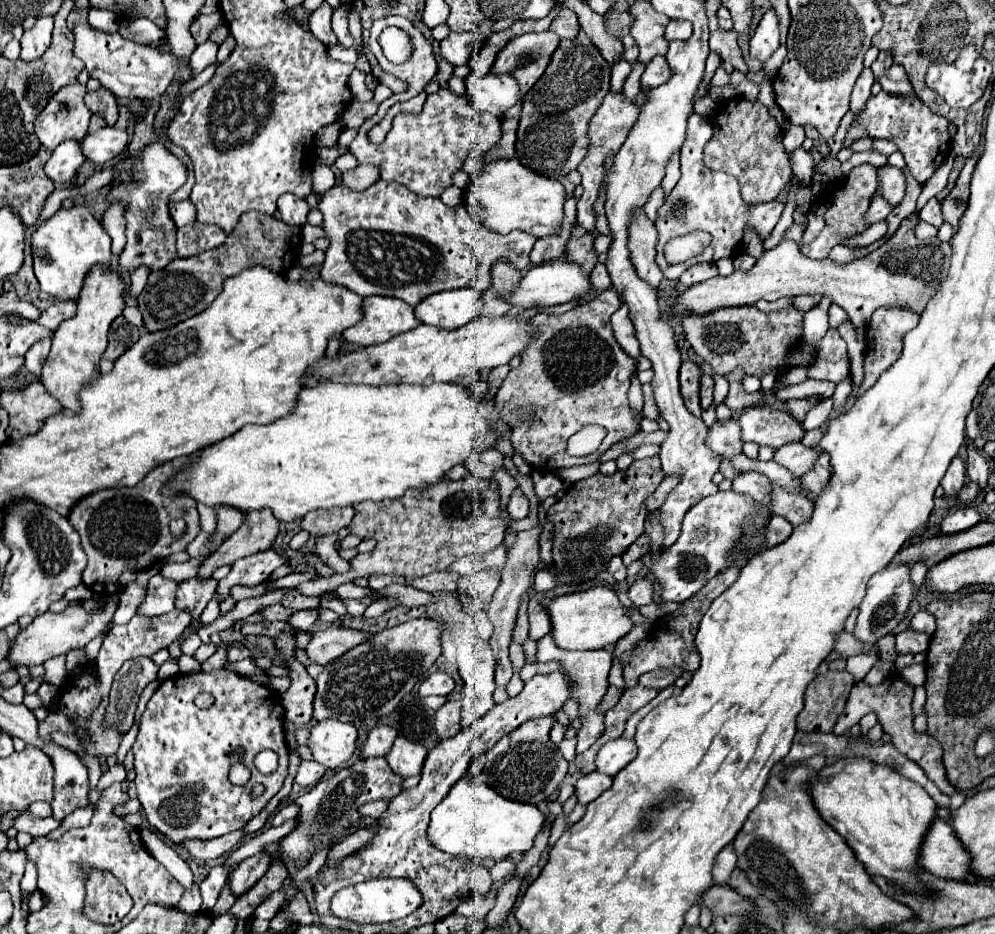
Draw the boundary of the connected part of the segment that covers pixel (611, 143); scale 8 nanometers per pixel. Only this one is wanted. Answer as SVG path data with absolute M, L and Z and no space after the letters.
M609 91L605 95L605 99L601 101L601 105L597 107L597 113L591 117L589 121L589 129L587 129L587 137L589 137L589 149L587 149L587 157L581 161L581 165L577 167L577 171L581 173L583 177L583 195L581 199L577 201L577 217L579 217L579 223L589 229L589 231L595 231L595 221L597 221L597 215L593 211L593 203L597 201L599 197L599 191L603 187L603 177L605 177L605 159L615 155L617 149L621 147L621 143L625 143L625 137L629 135L629 129L635 125L637 121L637 113L640 109L637 109L625 95L623 91Z

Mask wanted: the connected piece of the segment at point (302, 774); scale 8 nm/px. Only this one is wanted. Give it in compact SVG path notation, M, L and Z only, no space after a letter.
M301 761L295 783L299 783L303 789L313 787L315 783L319 783L319 779L325 775L325 767L319 765L317 761Z

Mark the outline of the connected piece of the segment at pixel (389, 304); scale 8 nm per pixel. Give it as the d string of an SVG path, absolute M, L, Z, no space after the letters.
M365 297L361 313L363 319L341 333L347 343L359 347L385 343L419 325L413 315L413 307L393 297Z

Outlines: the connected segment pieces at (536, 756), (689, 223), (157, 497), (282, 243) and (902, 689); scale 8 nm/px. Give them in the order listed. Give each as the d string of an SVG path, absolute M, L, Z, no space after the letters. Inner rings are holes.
M553 717L533 719L509 733L509 737L497 741L497 745L487 753L487 763L481 779L499 795L521 803L537 805L539 801L553 795L567 773L567 761L563 761L559 747L549 739L549 729L553 723Z
M699 115L689 117L685 145L681 147L681 179L677 181L675 189L667 195L665 203L657 209L657 219L655 219L655 227L659 231L657 265L661 267L661 271L667 279L679 279L681 273L695 263L705 263L705 261L715 263L721 257L733 257L739 251L739 247L743 245L743 231L747 227L753 227L763 239L769 237L783 211L783 205L779 201L769 201L769 203L761 203L761 205L745 205L739 195L739 185L737 185L735 177L729 177L729 173L721 173L721 171L713 171L713 169L705 167L703 147L709 143L711 137L713 137L713 127L709 125L707 119L703 119ZM695 229L703 229L703 231L711 233L713 239L711 239L709 247L701 255L697 255L697 261L669 265L663 255L665 243L677 235L687 235Z
M179 457L169 463L155 467L141 483L135 487L105 489L81 499L69 513L69 523L81 537L81 547L85 549L89 563L83 573L83 583L97 595L115 595L121 591L119 575L123 571L145 571L161 563L167 555L185 551L185 547L199 535L199 513L191 497L179 495L169 499L161 495L161 485L185 465L189 457ZM183 517L187 521L187 535L173 539L169 533L169 521Z
M247 211L245 217L241 217L239 225L233 229L233 233L229 233L225 243L219 245L217 249L187 259L173 259L165 269L149 273L149 281L137 297L139 311L143 315L147 331L169 329L201 313L221 293L223 281L227 277L235 277L243 269L261 265L273 269L273 273L285 275L299 259L301 243L303 243L301 227L285 225L283 221L259 211Z
M891 673L887 679L883 679L879 685L867 685L865 681L855 683L847 707L841 715L841 719L837 721L833 733L843 735L849 727L857 725L861 721L863 715L867 713L875 713L879 717L879 723L883 727L883 731L887 735L891 735L891 743L899 749L899 753L907 755L909 759L913 759L925 773L927 777L945 793L945 795L953 795L953 793L961 793L957 791L945 777L945 767L943 767L943 753L941 753L941 745L927 733L917 733L913 729L913 715L911 715L911 699L913 699L913 685L905 683L901 677L897 677L897 673Z

